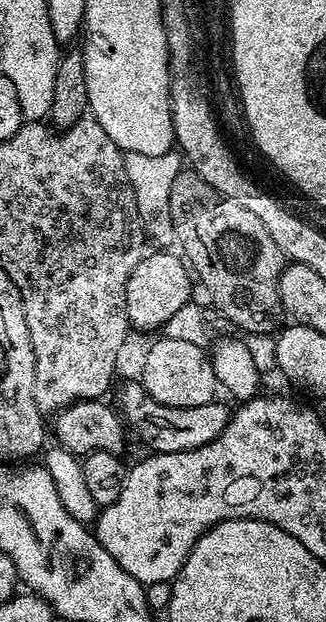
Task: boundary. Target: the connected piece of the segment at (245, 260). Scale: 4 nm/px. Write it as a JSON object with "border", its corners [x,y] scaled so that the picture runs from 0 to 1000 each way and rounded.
{"border":[[[567,270],[549,283],[537,283],[537,296],[525,296],[525,354],[537,360],[540,387],[555,389],[552,400],[598,442],[601,452],[629,458],[647,484],[666,498],[715,524],[752,531],[755,539],[837,537],[853,529],[850,516],[865,516],[868,500],[856,482],[856,444],[874,436],[880,416],[874,407],[831,386],[819,367],[745,328],[721,328],[721,322],[696,322],[635,289],[623,289],[598,275]]]}

